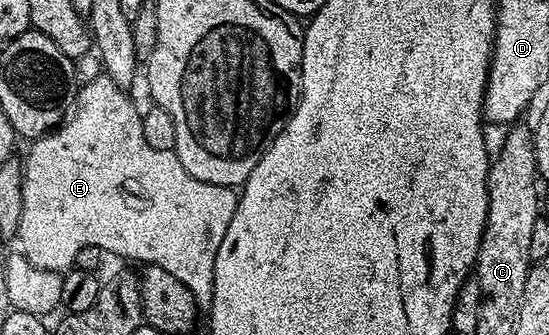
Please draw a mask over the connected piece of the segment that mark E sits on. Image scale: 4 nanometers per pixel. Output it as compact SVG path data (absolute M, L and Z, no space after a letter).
M97 74L89 84L79 85L74 111L57 127L48 133L31 141L32 149L28 152L28 158L23 159L24 181L22 182L22 222L18 233L19 251L37 262L56 262L52 260L75 261L78 250L86 246L106 246L106 250L114 250L114 254L124 257L125 261L140 260L144 264L157 264L162 270L174 274L190 294L194 294L197 305L208 306L212 303L212 291L214 290L214 258L218 258L218 246L222 246L222 238L226 234L226 226L230 226L230 218L234 218L234 210L238 199L237 193L232 188L218 186L210 182L202 182L194 178L182 166L182 162L176 157L173 150L154 150L154 146L148 145L146 138L142 138L142 112L132 105L132 100L127 96L121 85L115 84L110 77Z

